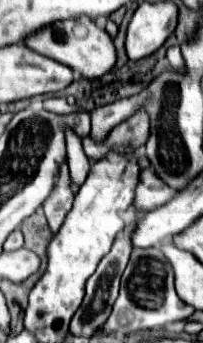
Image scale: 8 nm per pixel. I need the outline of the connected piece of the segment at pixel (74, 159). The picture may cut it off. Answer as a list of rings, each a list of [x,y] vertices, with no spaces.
[[[70,129],[66,131],[66,139],[68,139],[68,169],[70,169],[70,179],[74,185],[82,185],[86,181],[88,169],[90,169],[90,161],[86,159],[86,153],[82,153],[82,141],[78,137],[74,137],[74,133],[70,133]]]

